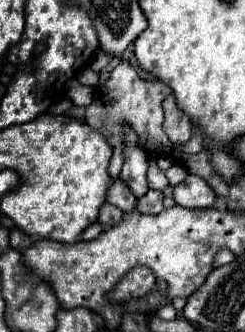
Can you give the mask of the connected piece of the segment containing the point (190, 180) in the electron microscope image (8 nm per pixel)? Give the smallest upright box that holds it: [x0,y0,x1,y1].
[173,175,215,209]

